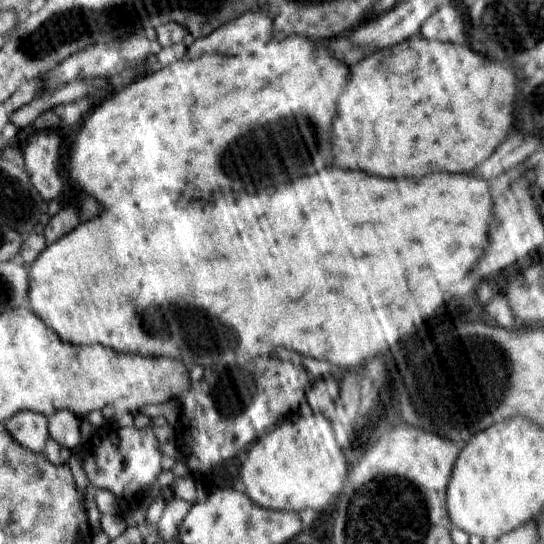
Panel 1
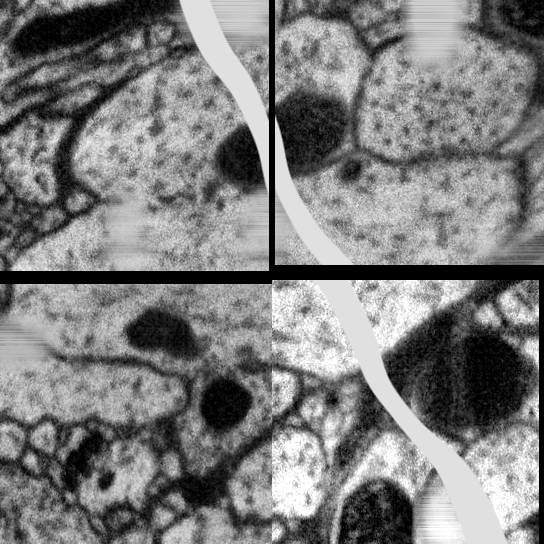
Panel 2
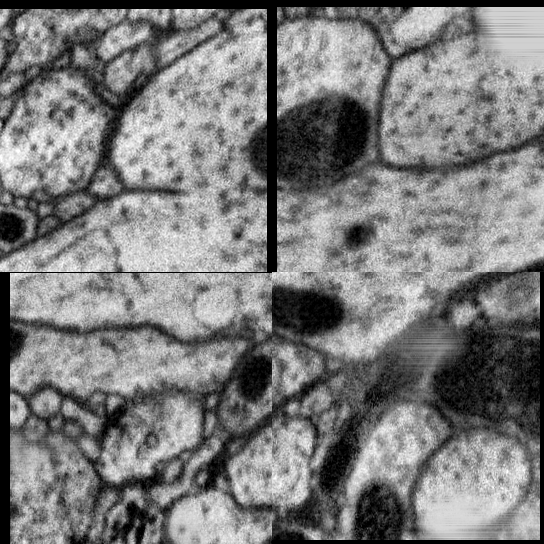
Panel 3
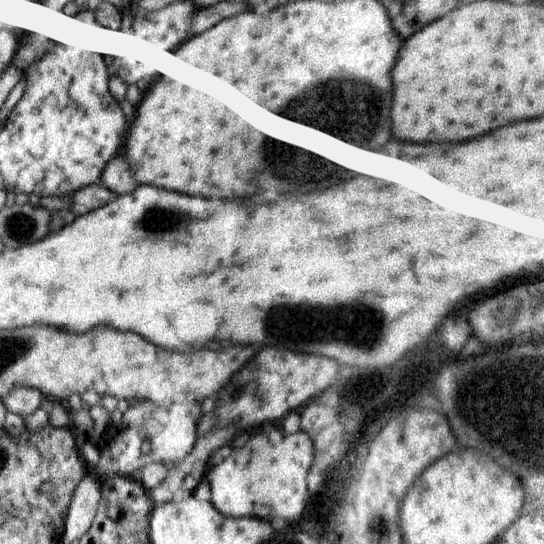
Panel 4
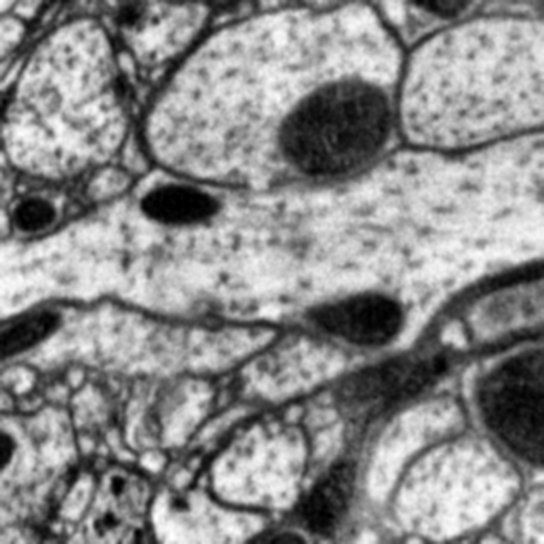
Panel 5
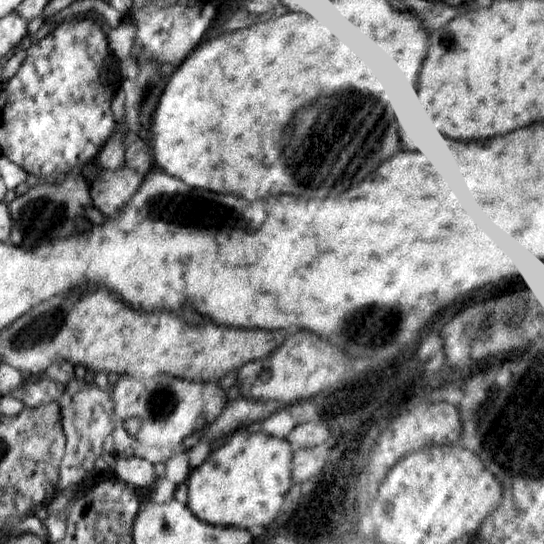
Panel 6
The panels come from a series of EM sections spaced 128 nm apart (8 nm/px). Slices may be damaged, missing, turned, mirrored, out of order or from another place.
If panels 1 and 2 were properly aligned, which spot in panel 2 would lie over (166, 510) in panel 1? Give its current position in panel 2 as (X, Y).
(155, 527)

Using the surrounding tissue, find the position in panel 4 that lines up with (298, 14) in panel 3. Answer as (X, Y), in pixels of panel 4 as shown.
(296, 0)

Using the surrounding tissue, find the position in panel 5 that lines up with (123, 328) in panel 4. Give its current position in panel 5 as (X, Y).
(128, 314)

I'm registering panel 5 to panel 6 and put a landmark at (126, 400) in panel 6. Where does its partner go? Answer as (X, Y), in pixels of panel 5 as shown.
(138, 389)

